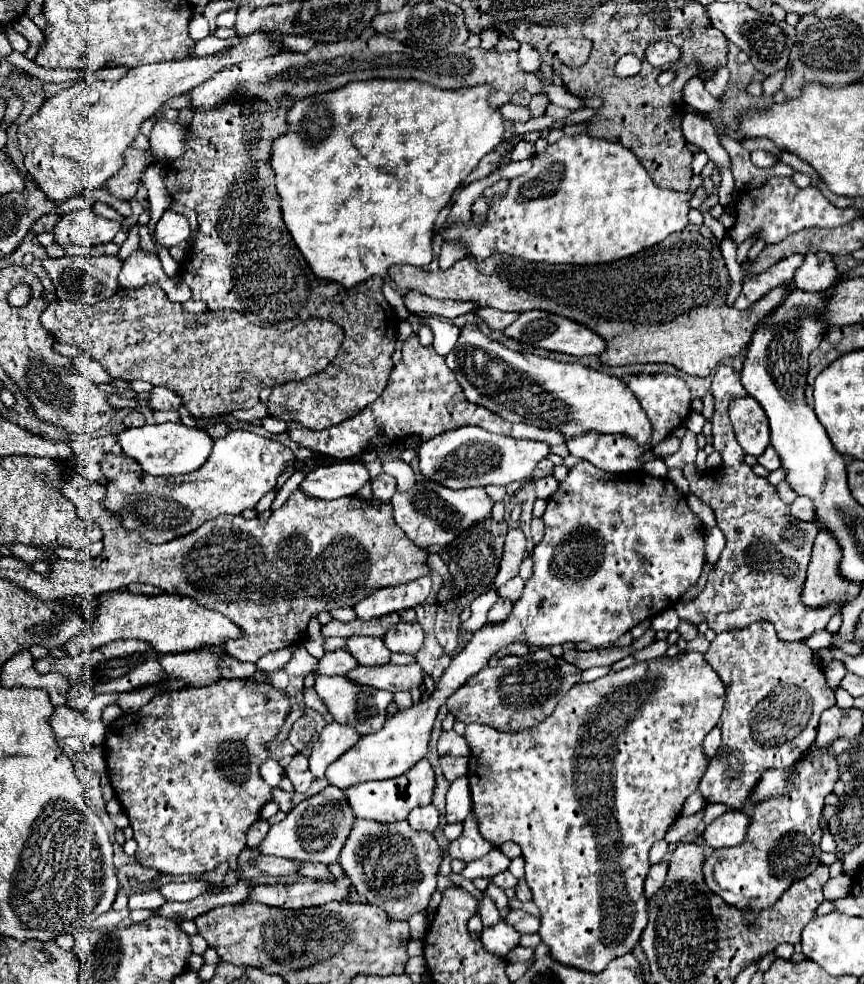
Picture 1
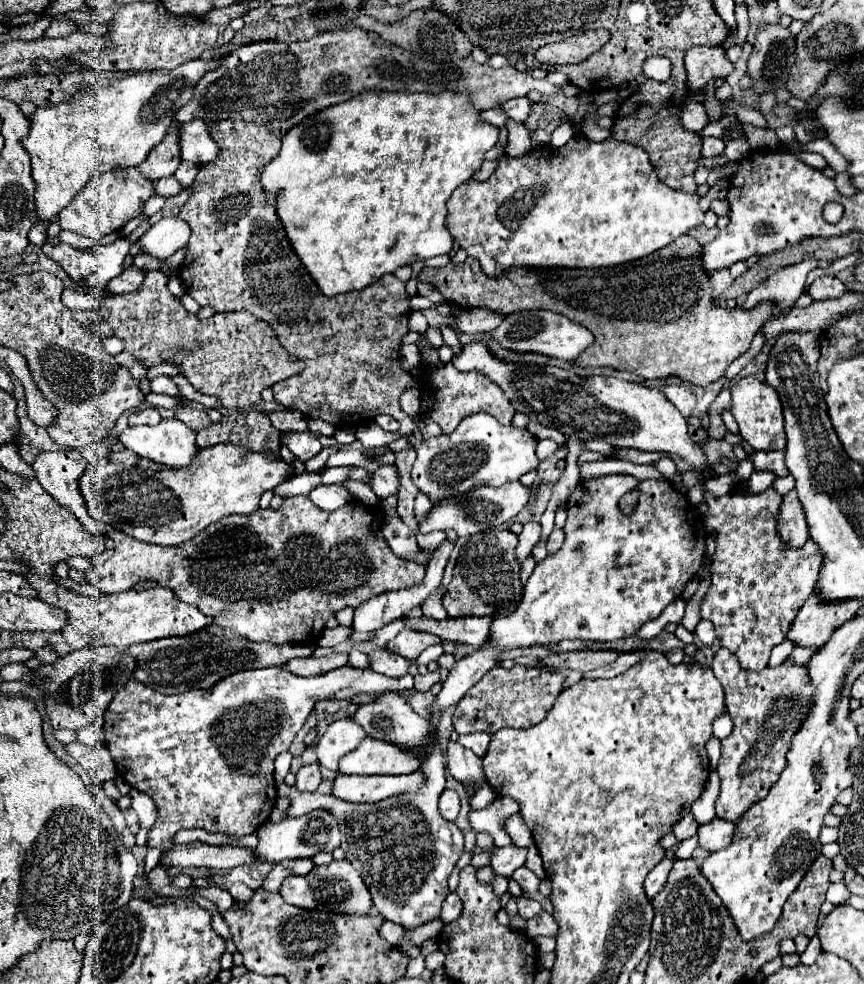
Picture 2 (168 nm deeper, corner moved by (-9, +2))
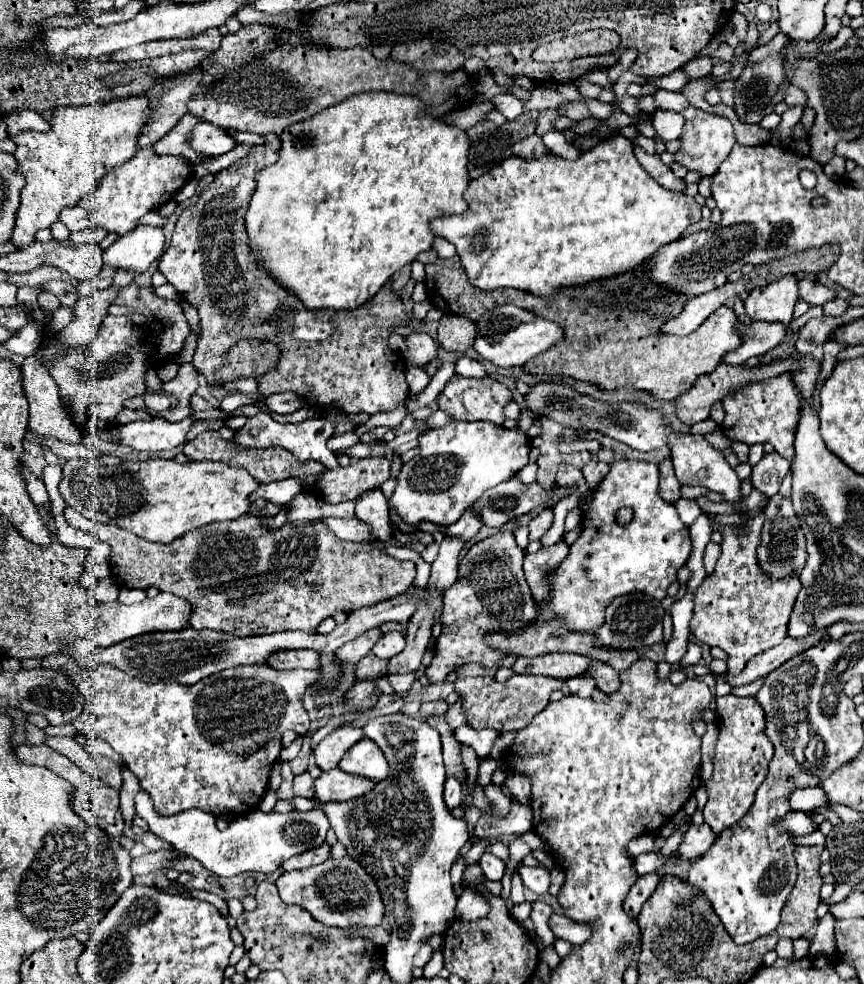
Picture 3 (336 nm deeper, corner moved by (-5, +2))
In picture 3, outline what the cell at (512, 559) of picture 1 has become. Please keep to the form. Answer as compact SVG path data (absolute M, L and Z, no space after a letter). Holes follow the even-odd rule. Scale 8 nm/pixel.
M543 509L543 511L529 523L529 539L531 539L531 541L541 539L541 537L551 529L551 523L553 523L553 509Z

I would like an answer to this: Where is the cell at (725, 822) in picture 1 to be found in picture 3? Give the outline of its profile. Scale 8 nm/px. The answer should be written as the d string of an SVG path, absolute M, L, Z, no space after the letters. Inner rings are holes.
M701 823L701 825L691 825L685 835L683 835L683 841L677 849L677 857L679 859L685 859L685 861L693 861L697 857L701 857L711 845L713 841L717 839L717 835L709 829L709 825Z

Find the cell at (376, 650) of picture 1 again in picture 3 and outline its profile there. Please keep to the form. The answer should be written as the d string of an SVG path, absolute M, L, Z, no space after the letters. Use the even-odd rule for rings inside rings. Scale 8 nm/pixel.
M407 673L407 675L393 675L393 677L389 677L389 683L393 685L393 689L397 691L397 693L401 693L401 695L405 695L405 693L409 693L411 691L411 685L413 685L413 673Z

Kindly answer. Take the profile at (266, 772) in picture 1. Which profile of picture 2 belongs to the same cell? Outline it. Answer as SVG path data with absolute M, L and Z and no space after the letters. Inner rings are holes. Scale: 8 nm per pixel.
M289 751L279 753L275 757L275 771L273 771L273 775L275 775L277 783L281 783L285 779L285 775L289 773L289 763L291 763L291 753Z

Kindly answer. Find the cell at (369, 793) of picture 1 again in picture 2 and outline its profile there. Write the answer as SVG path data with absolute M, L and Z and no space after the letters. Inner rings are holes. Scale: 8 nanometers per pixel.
M421 771L409 775L337 775L333 795L349 803L379 803L389 797L419 793L423 785Z

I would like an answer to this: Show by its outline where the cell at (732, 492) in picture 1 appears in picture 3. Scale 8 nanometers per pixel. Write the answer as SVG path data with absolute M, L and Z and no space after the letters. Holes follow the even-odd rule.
M763 513L749 519L747 537L733 537L727 525L713 523L713 531L725 529L725 539L721 543L723 553L715 571L707 575L693 593L695 607L689 629L699 641L711 647L721 647L729 655L729 675L741 673L751 657L779 645L785 639L785 625L789 623L789 613L793 609L793 601L797 599L797 589L801 589L797 577L773 581L761 573L757 565L761 525Z

